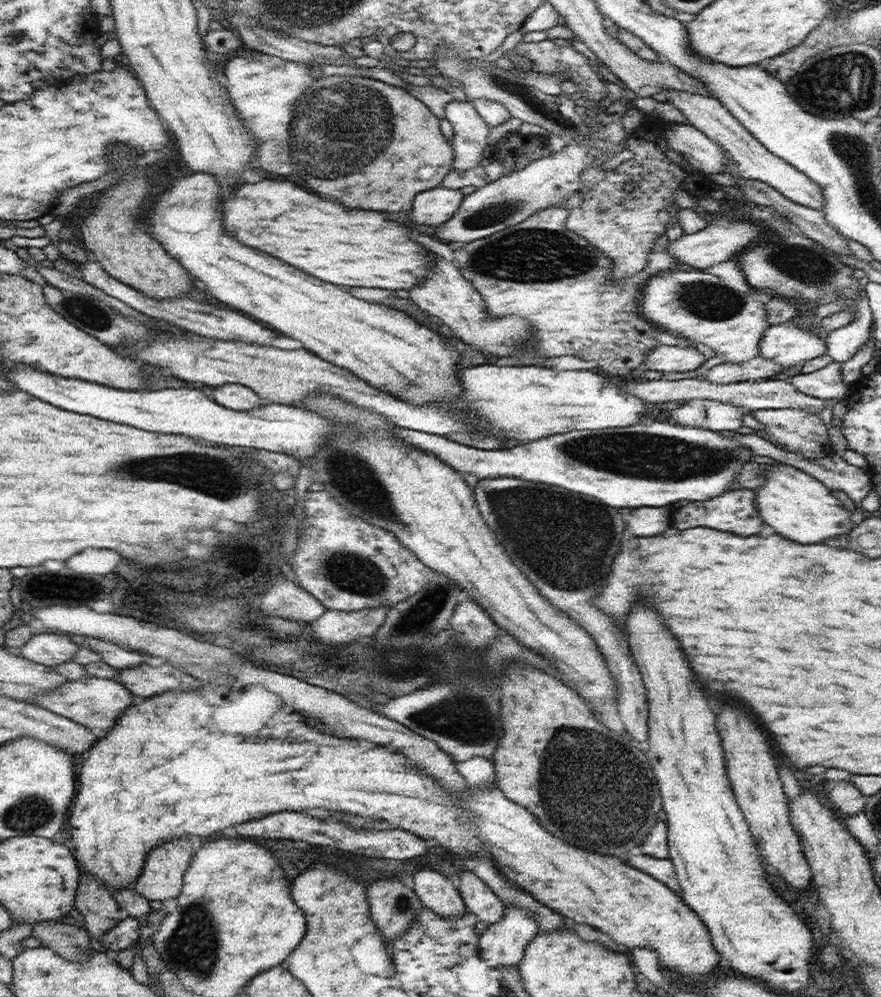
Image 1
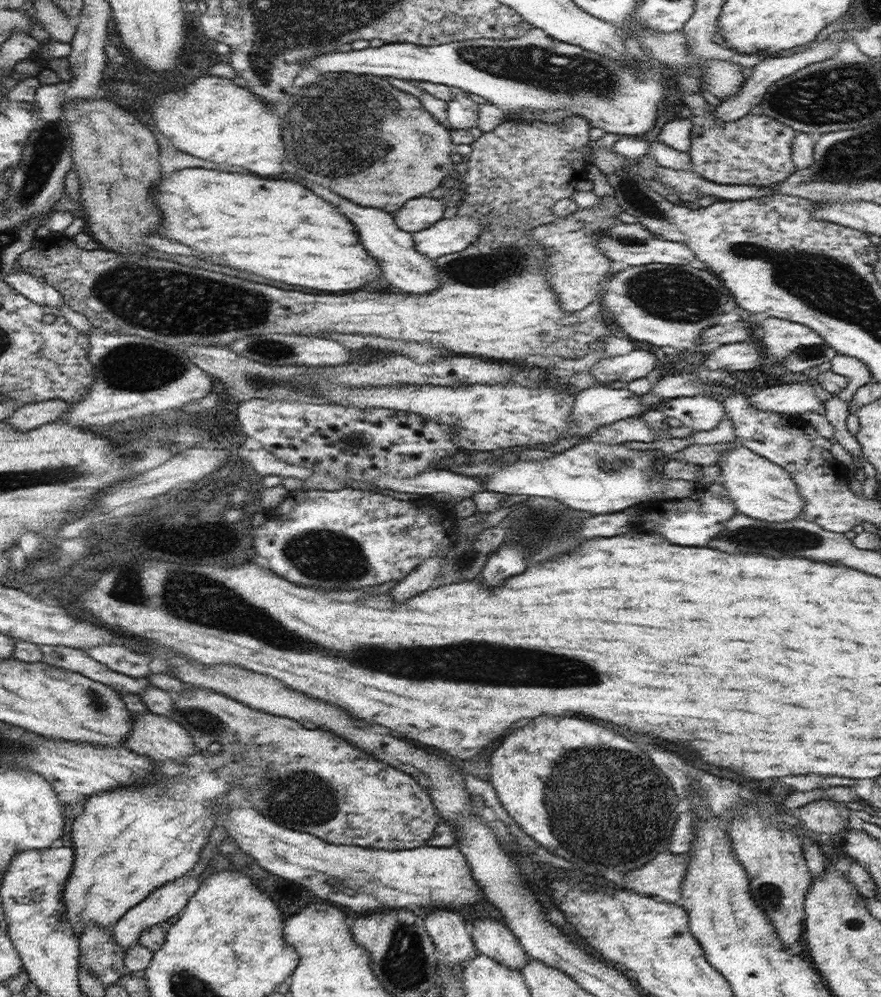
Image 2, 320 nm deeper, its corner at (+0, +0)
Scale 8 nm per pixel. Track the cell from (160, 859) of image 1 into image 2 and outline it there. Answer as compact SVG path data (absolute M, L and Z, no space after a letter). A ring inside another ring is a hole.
M188 873L174 882L167 882L164 886L159 886L151 892L140 904L133 906L118 922L114 924L113 933L116 942L121 945L121 949L126 951L131 946L139 942L140 935L145 930L149 930L153 926L160 925L164 921L173 921L176 914L186 906L188 900L194 896L194 892L198 890L202 882L198 882L198 878L190 876Z

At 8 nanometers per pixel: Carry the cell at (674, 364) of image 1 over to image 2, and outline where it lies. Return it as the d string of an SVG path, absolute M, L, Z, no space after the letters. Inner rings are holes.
M633 349L624 356L606 357L591 368L598 383L608 385L614 380L632 382L637 378L650 378L652 370L658 368L658 358L652 352Z

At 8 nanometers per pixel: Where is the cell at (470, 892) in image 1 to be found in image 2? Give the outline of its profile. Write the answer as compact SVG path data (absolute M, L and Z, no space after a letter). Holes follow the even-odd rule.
M494 917L480 918L469 926L469 931L478 953L516 970L526 966L529 958L506 924L500 923Z

